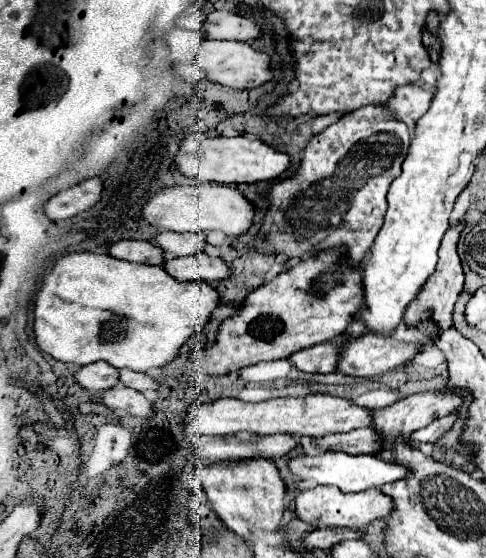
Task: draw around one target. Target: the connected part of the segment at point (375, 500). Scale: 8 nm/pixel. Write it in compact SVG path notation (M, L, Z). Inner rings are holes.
M317 486L317 488L305 490L297 496L295 512L303 522L309 522L319 528L335 528L335 526L363 528L367 524L373 524L375 520L387 518L391 514L391 508L393 508L393 500L391 500L391 496L385 496L381 492L381 488L371 488L365 492L357 492L357 494L343 494L343 492L339 492L339 488Z

